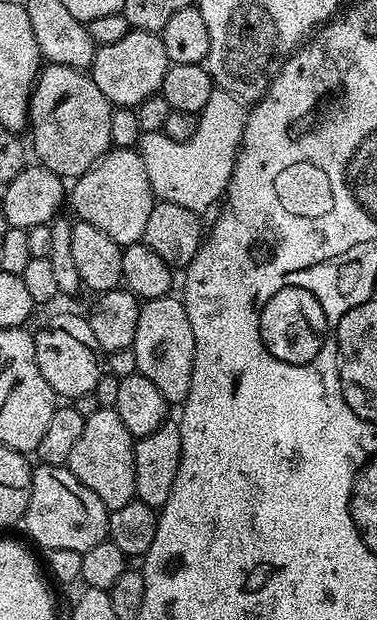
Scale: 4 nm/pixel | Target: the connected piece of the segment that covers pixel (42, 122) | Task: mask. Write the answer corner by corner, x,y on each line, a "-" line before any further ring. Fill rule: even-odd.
47,63
39,71
38,79
34,81
28,97
28,133
30,132
31,138
34,139
32,152
33,155
34,152
38,155
35,156
37,163
43,164
45,168
63,178
82,176
112,147
110,139
113,113
110,100
100,94
100,86
96,86
93,78
83,69

